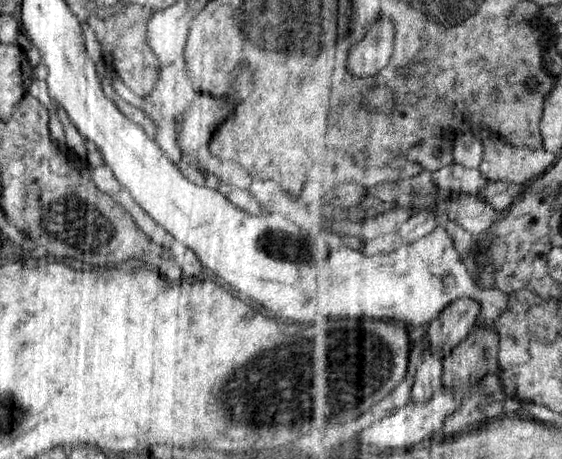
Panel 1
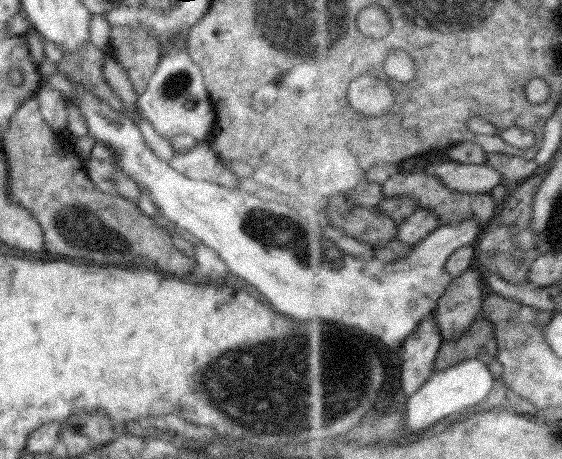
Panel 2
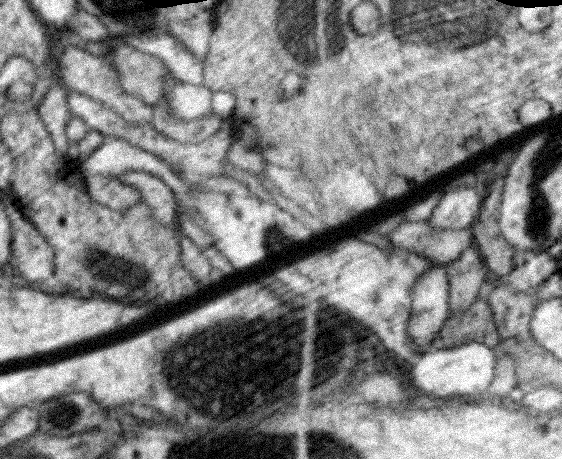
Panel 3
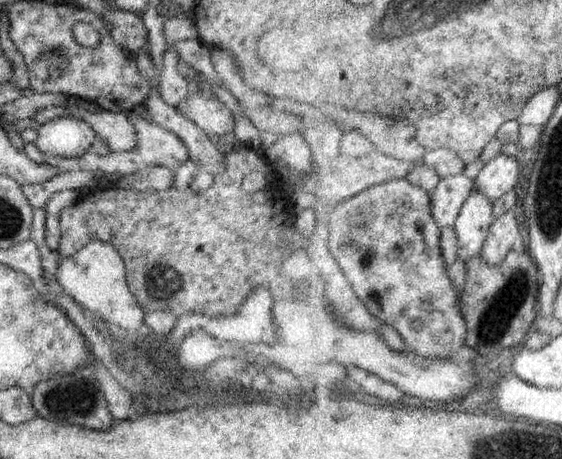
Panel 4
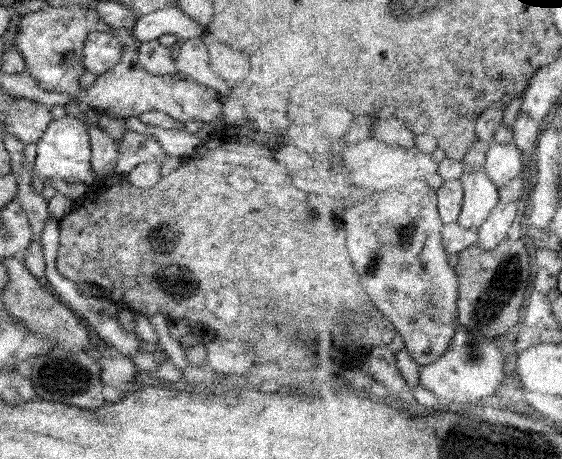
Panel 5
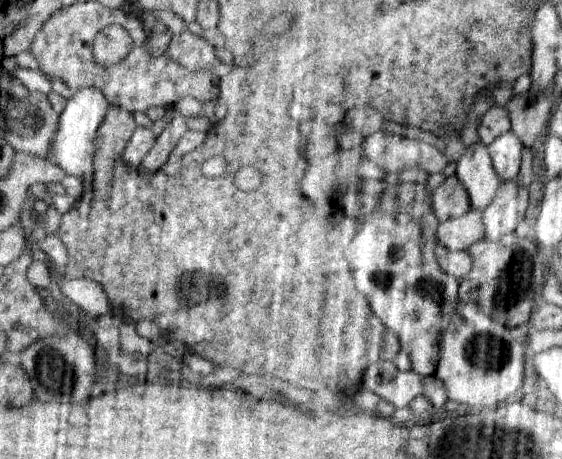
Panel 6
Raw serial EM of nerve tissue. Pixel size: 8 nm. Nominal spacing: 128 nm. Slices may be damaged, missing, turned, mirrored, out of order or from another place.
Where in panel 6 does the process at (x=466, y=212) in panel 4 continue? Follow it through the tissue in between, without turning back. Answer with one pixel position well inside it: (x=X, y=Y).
(x=478, y=170)

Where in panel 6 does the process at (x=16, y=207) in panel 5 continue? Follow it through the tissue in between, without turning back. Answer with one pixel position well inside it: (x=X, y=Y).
(x=1, y=248)

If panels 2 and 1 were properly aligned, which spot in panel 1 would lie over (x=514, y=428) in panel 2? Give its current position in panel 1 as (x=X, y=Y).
(x=525, y=433)

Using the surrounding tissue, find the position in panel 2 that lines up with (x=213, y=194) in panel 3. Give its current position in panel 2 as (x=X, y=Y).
(x=204, y=190)

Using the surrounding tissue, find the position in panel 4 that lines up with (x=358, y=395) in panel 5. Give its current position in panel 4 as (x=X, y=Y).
(x=353, y=407)

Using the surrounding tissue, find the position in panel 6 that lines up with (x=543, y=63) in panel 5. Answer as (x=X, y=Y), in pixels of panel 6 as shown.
(x=545, y=68)

